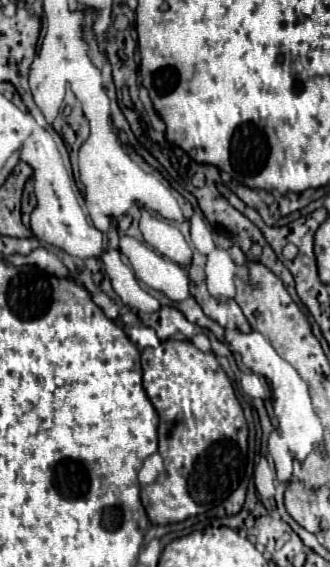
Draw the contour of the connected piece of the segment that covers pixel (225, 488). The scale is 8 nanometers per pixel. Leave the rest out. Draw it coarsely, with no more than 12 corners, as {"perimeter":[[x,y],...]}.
{"perimeter":[[141,353],[163,471],[153,525],[221,505],[247,471],[247,423],[213,353]]}

